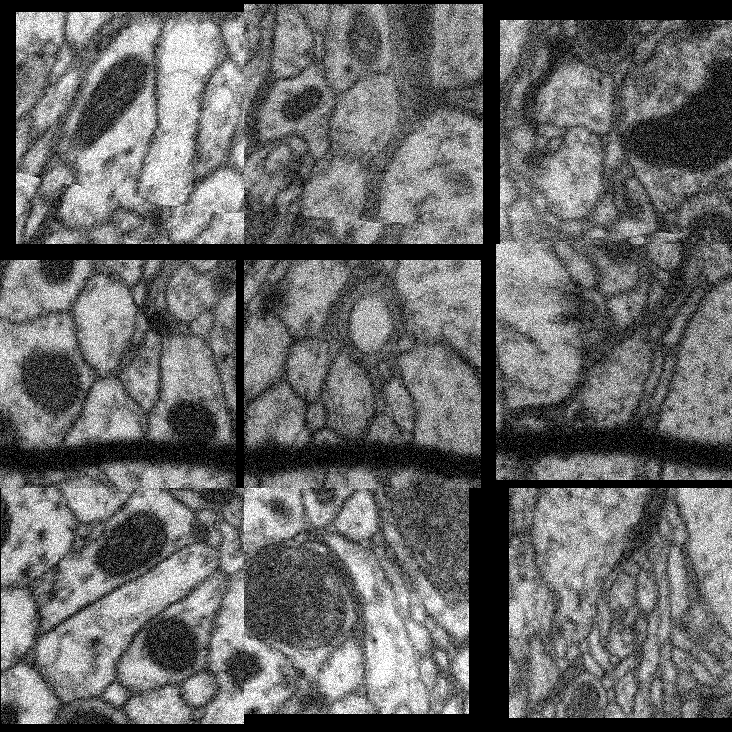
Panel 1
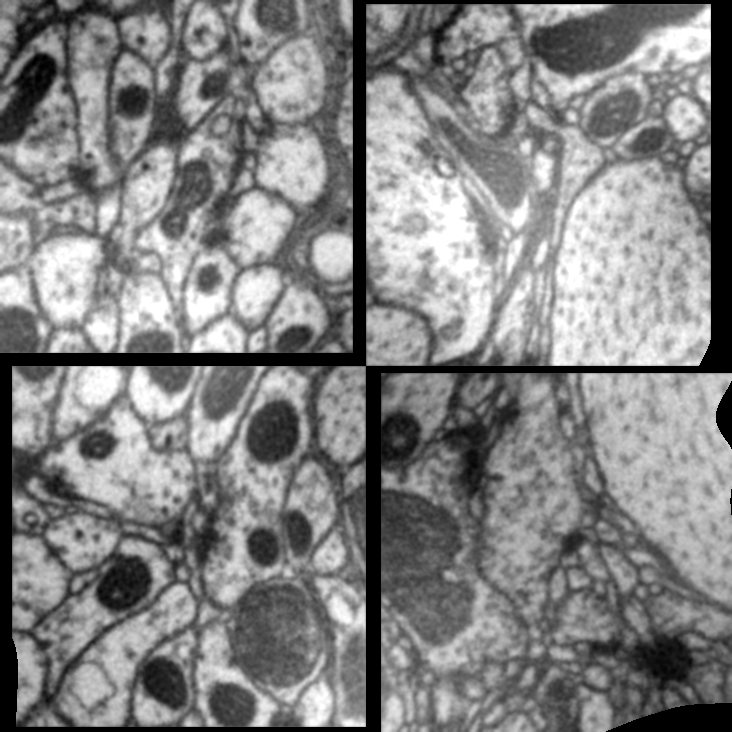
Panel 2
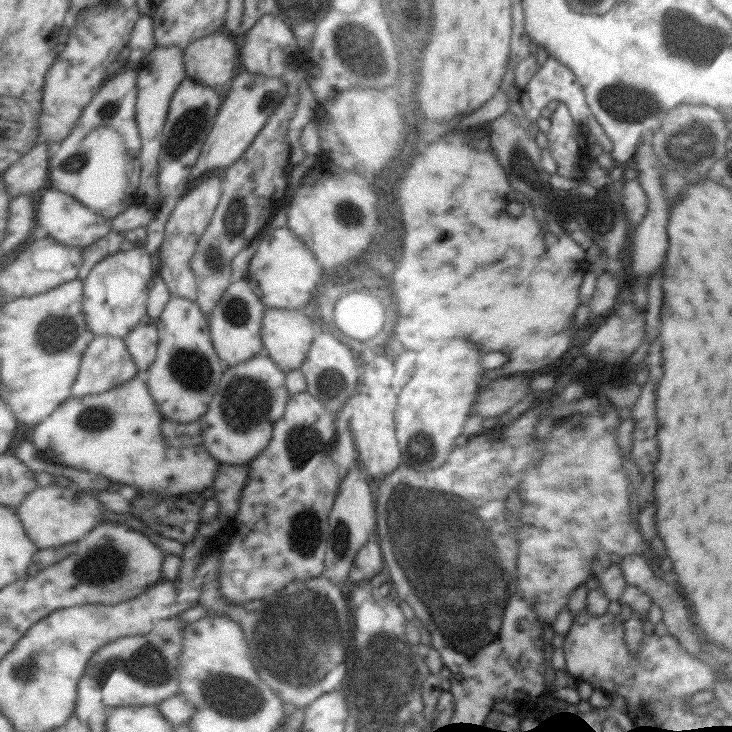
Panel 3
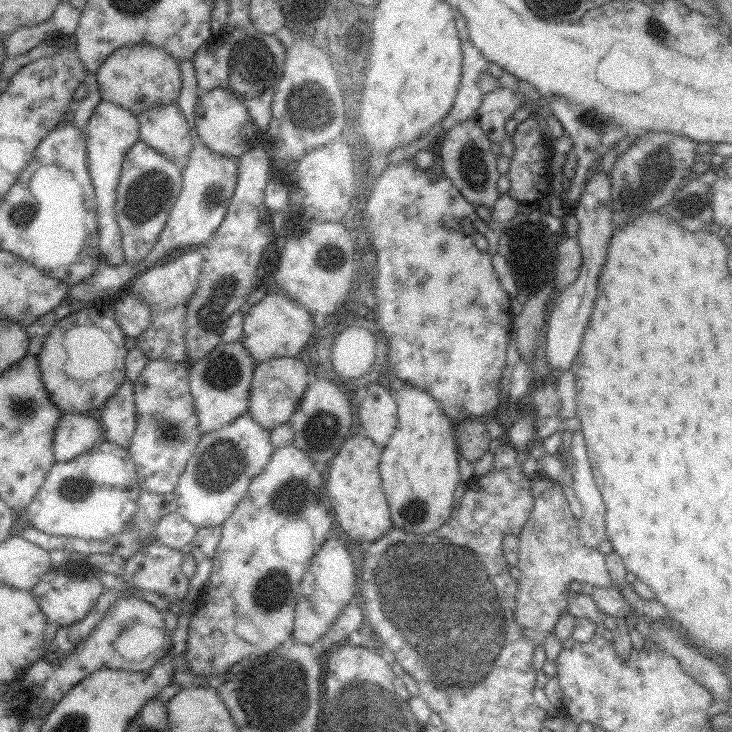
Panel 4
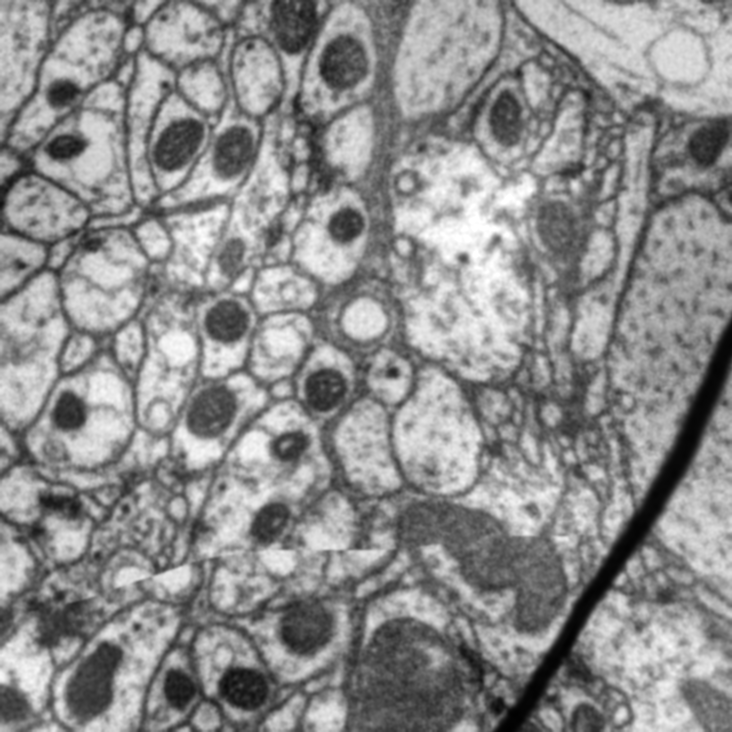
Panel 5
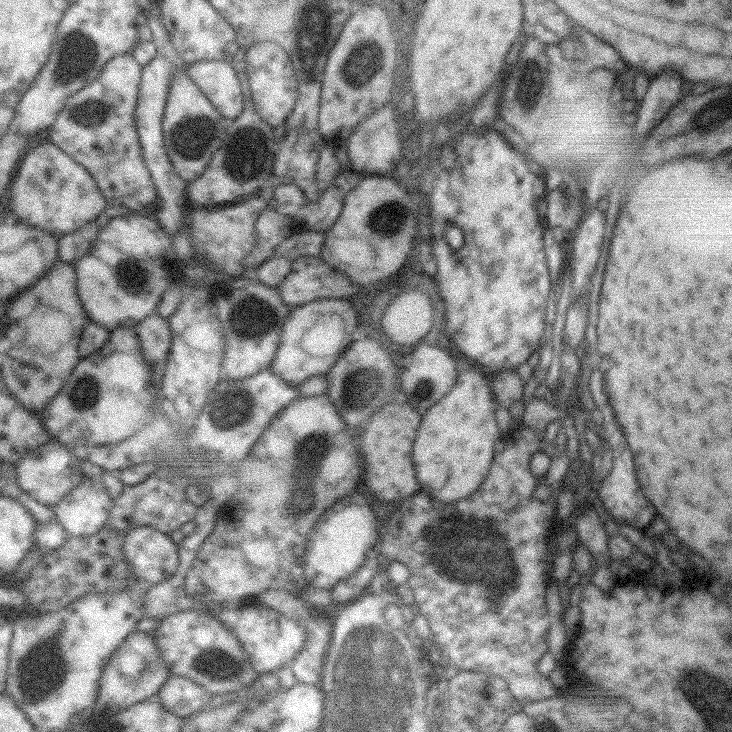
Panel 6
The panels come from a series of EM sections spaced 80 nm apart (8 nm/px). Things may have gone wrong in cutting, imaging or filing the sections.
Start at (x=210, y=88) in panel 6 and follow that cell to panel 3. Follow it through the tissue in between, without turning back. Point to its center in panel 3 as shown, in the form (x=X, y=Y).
(x=213, y=58)

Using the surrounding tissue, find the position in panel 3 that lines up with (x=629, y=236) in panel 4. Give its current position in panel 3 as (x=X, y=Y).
(x=688, y=186)

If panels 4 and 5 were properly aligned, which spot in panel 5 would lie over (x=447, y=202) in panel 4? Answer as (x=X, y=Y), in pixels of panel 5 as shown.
(x=473, y=166)

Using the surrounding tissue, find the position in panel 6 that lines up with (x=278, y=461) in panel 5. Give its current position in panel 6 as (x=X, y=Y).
(x=305, y=457)

